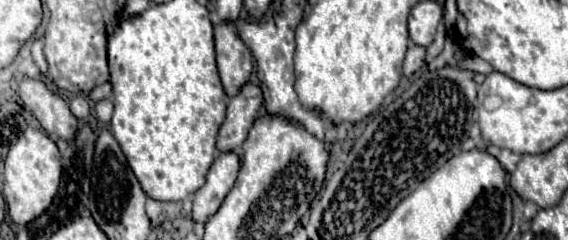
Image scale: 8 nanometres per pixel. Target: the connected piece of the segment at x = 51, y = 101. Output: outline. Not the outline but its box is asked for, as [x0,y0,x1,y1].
[19,78,79,142]

